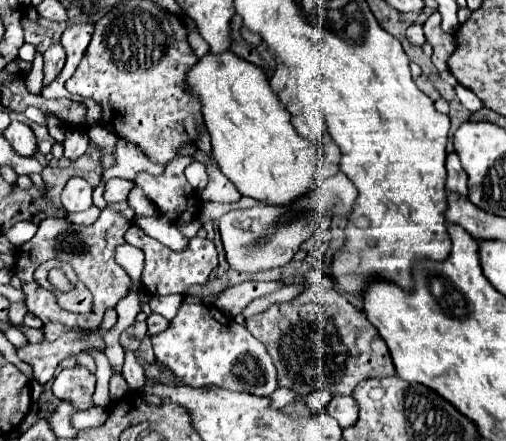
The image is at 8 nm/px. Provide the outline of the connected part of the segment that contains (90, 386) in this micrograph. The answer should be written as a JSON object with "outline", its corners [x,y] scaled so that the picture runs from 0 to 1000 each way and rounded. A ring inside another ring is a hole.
{"outline":[[[152,825],[148,834],[128,834],[109,853],[105,893],[121,907],[136,907],[156,921],[156,930],[180,925],[180,898],[188,889],[188,848],[168,830]]]}

